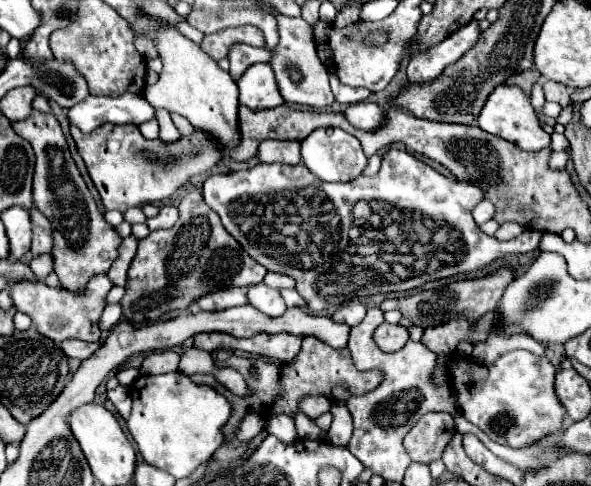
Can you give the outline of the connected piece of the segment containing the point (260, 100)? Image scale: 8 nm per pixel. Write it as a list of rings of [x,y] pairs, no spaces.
[[[268,62],[264,64],[252,64],[240,78],[238,78],[238,90],[240,90],[240,104],[262,110],[262,108],[276,108],[284,104],[284,98],[280,96],[274,70]]]

